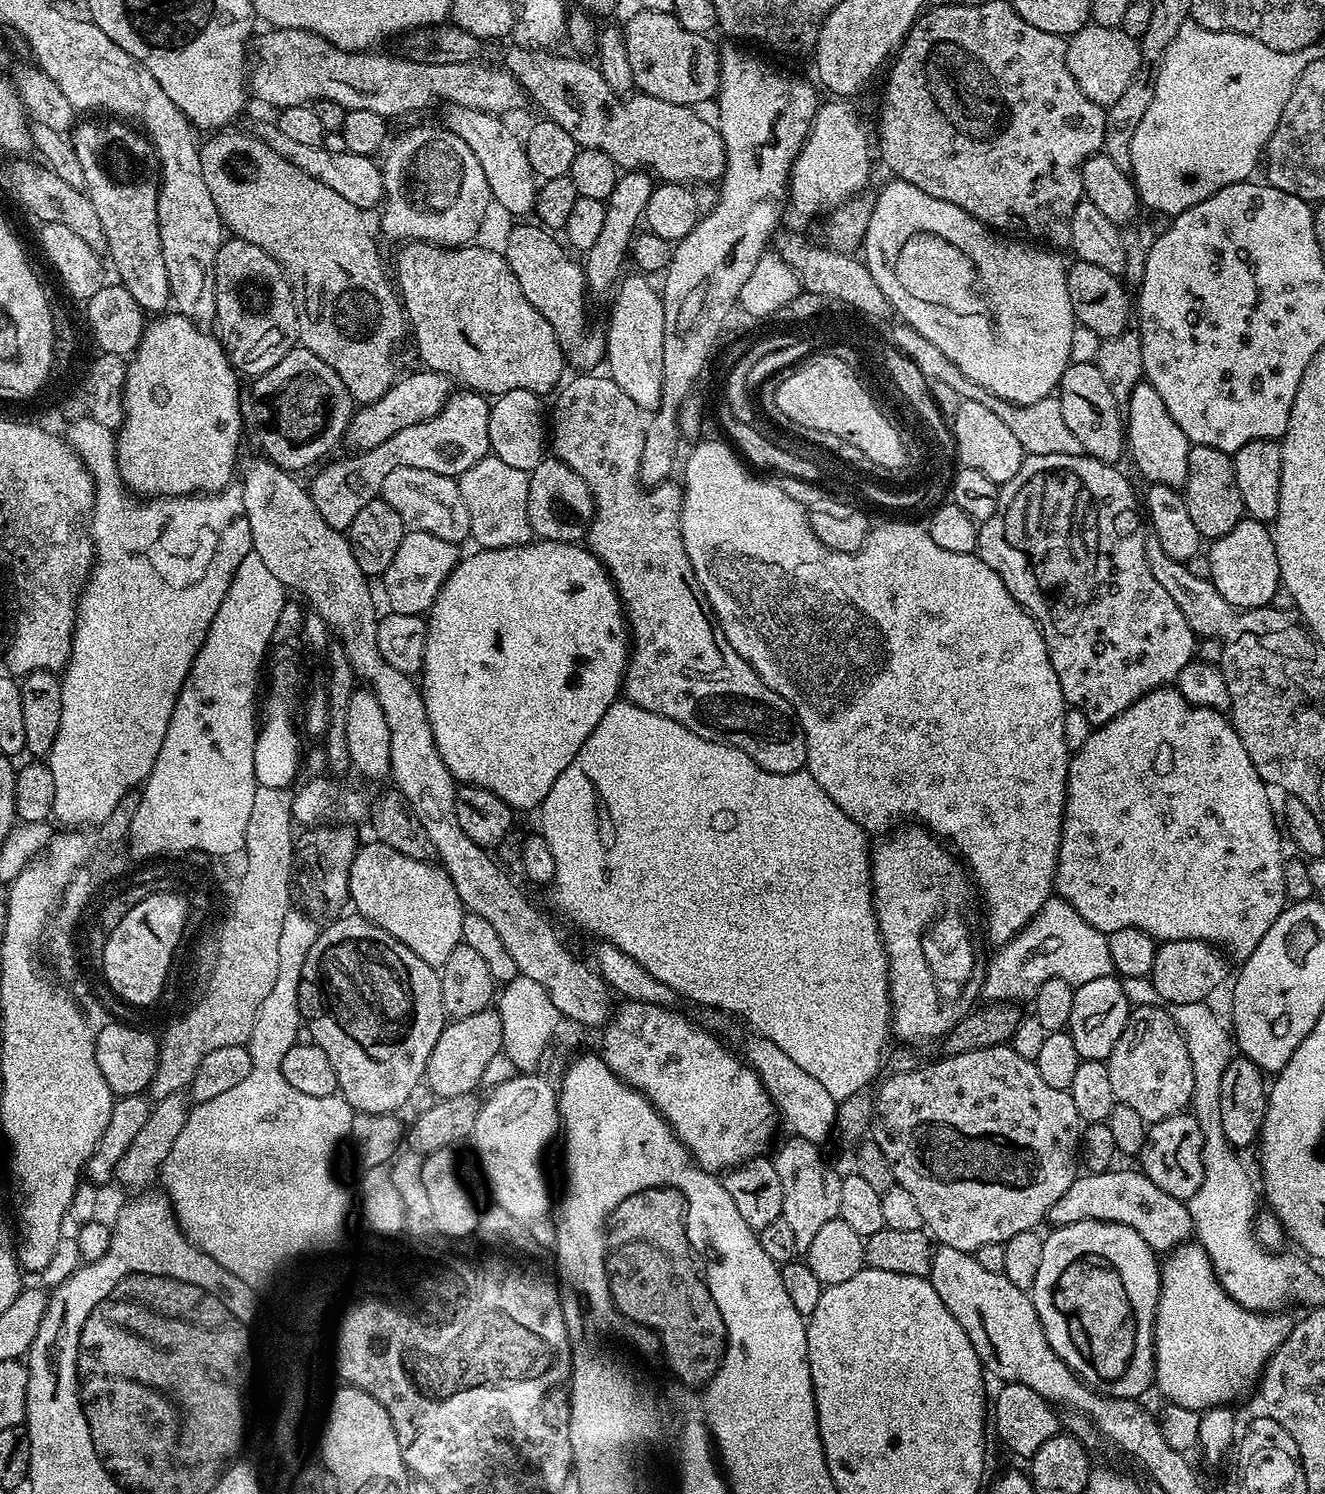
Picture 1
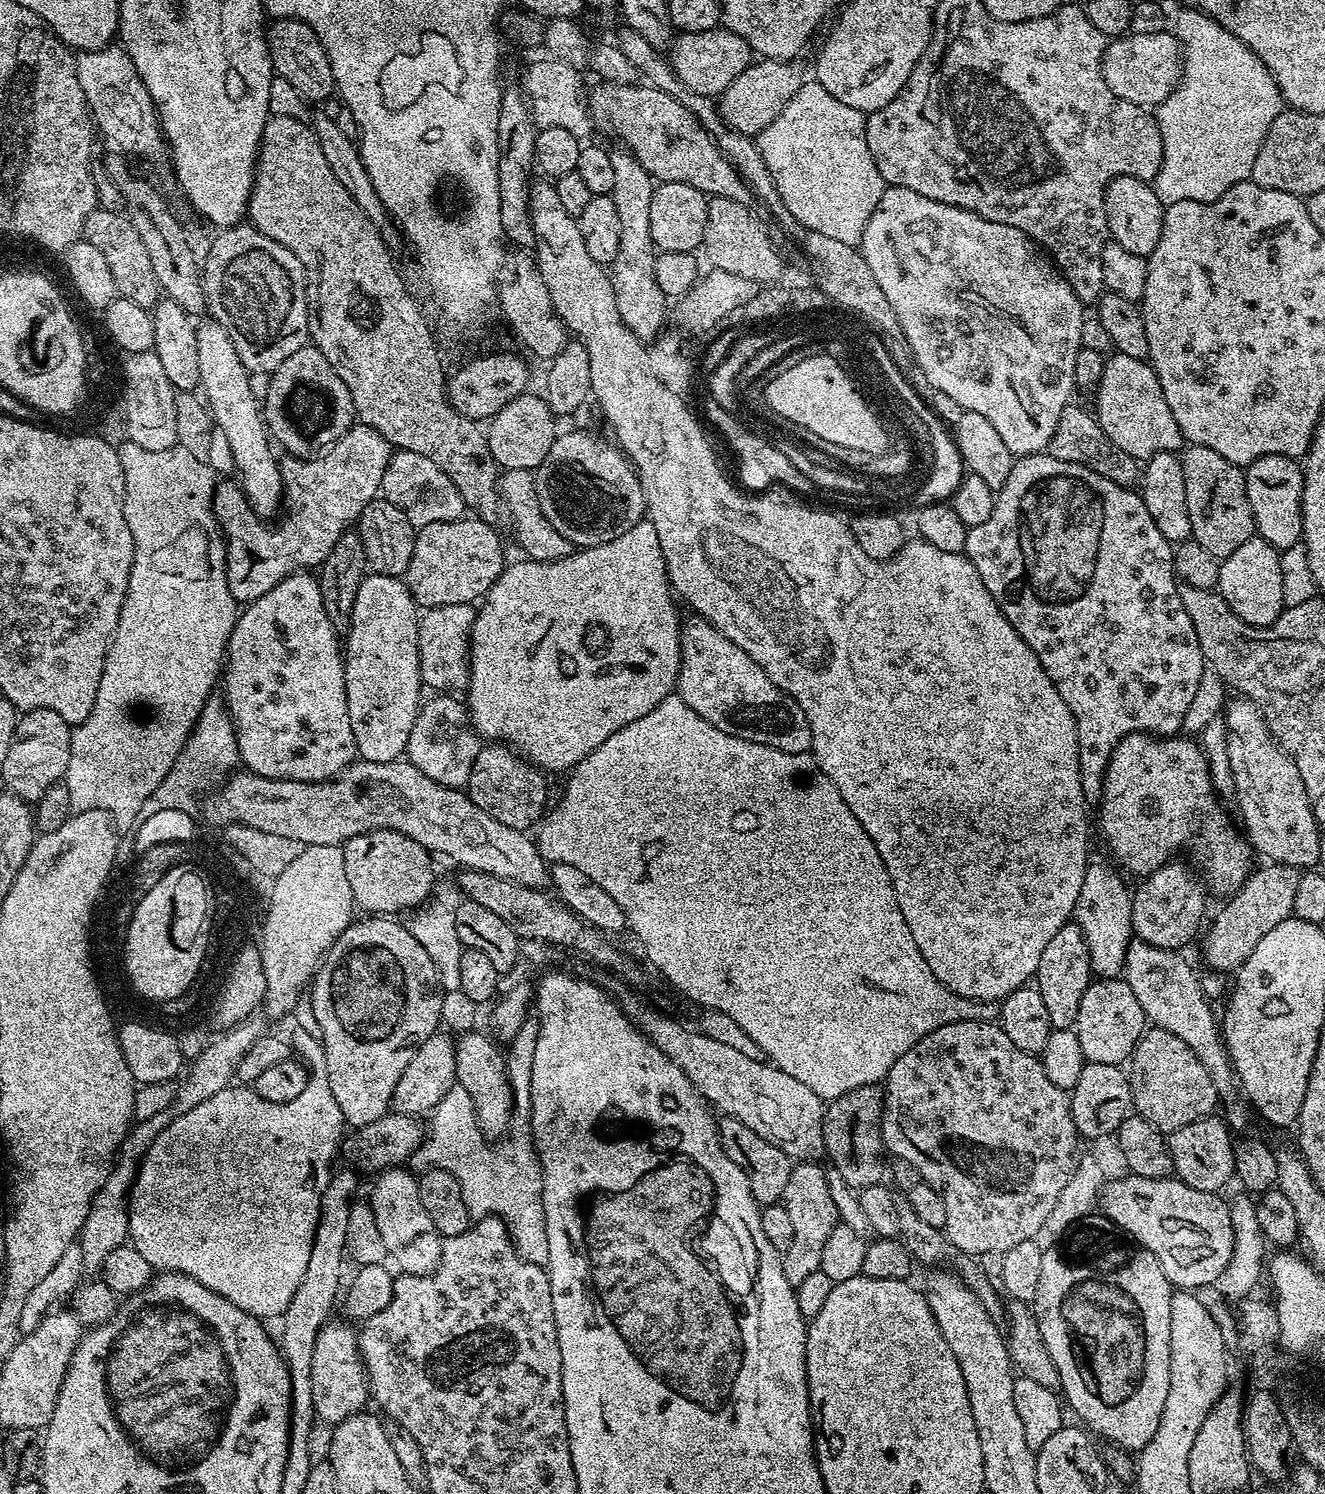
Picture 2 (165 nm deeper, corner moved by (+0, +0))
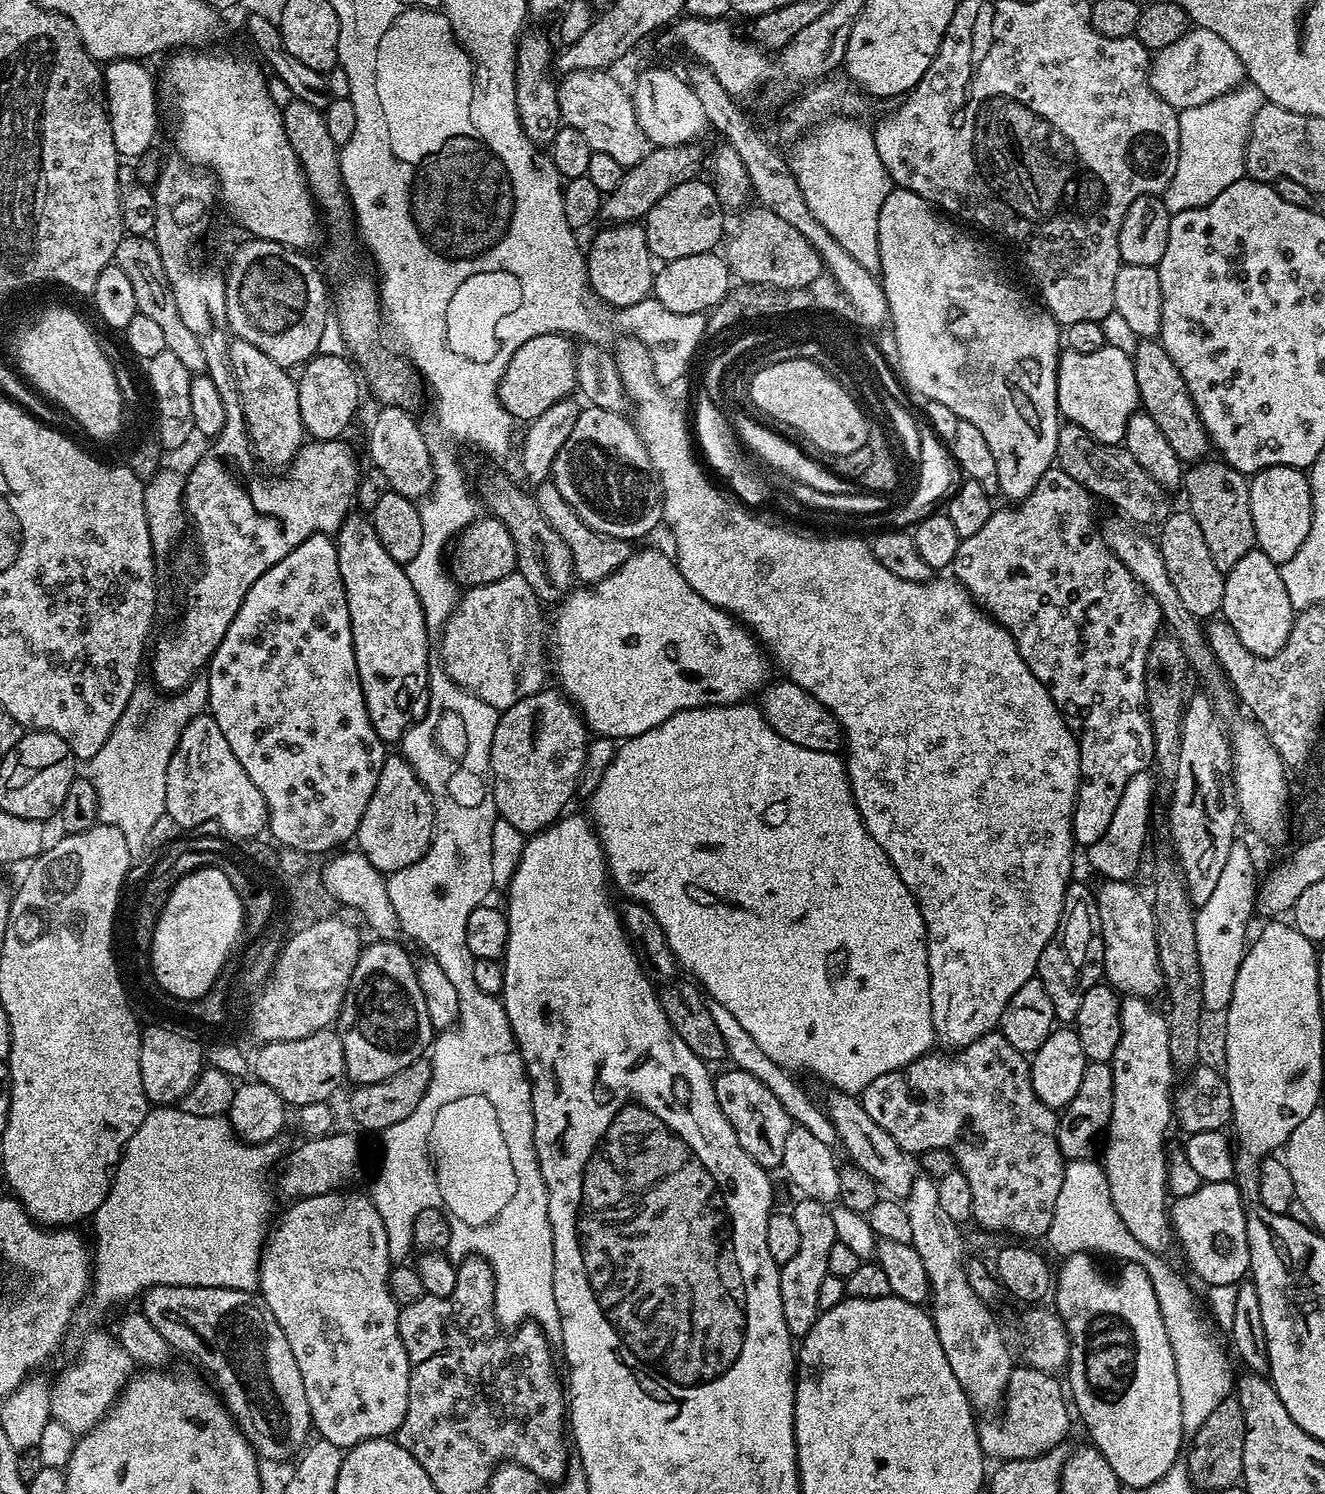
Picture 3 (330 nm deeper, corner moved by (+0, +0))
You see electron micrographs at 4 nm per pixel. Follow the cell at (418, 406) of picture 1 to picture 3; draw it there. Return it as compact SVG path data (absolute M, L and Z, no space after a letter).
M558 332L538 334L538 338L530 338L517 350L506 366L506 374L502 374L499 391L502 406L513 421L530 422L546 414L554 402L569 399L577 391L576 353L577 345Z

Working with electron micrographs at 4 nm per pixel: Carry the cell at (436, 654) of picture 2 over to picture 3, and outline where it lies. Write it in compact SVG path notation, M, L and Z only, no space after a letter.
M519 574L500 581L469 587L459 597L456 609L445 622L440 636L440 660L446 675L467 692L473 692L482 702L503 710L522 702L530 694L545 687L544 679L550 676L550 628L544 624L542 602L530 590L530 582Z

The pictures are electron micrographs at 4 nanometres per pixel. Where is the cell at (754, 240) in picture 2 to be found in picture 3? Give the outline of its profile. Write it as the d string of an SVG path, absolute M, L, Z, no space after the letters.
M756 206L753 212L744 216L740 229L727 241L726 259L731 275L737 281L746 284L764 284L776 288L807 288L813 287L815 280L822 273L820 255L806 242L790 222L778 218L769 208Z

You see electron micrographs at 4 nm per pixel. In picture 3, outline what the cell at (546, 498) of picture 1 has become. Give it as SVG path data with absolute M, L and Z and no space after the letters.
M585 407L570 438L566 438L566 446L562 446L562 450L558 450L558 458L554 458L550 479L554 486L558 486L558 494L570 502L578 518L582 518L590 530L598 530L619 540L636 542L639 536L661 527L664 519L664 491L660 488L660 479L650 462L650 454L636 432L636 425L627 415Z

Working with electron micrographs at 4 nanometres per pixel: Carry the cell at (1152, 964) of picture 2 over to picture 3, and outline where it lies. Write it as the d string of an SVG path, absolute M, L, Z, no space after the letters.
M1104 880L1095 891L1099 925L1102 926L1105 981L1119 993L1154 998L1165 987L1159 964L1153 903L1125 880Z

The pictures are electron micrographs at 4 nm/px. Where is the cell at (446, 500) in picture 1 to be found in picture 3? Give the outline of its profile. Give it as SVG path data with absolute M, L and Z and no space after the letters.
M384 406L379 409L376 421L368 438L368 452L372 455L371 463L382 474L386 474L386 482L391 491L402 494L407 500L416 502L431 493L436 483L434 466L432 465L433 449L428 448L428 440L422 429L416 425L411 411L406 408Z

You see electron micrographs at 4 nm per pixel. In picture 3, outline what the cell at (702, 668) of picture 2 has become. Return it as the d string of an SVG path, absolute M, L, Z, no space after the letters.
M787 678L769 683L759 693L758 707L763 712L770 726L786 742L794 742L794 746L802 746L809 752L835 752L839 753L844 748L844 732L840 729L838 718L818 698L811 696L802 686L792 683Z

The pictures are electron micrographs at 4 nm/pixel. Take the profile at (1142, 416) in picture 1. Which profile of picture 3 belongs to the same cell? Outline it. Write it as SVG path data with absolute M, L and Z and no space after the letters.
M1105 344L1102 350L1094 350L1094 354L1061 351L1056 381L1060 414L1067 423L1082 426L1086 434L1103 444L1123 441L1130 418L1140 408L1138 382L1134 378L1130 353L1109 344Z

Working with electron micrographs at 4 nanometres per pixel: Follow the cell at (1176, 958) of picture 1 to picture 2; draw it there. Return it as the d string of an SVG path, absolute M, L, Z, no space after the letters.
M1265 863L1265 868L1257 867L1248 876L1248 881L1237 892L1223 901L1220 913L1207 925L1204 936L1204 960L1209 969L1220 974L1238 970L1254 954L1254 946L1278 926L1278 922L1292 916L1294 889L1298 886L1300 872L1290 865Z

